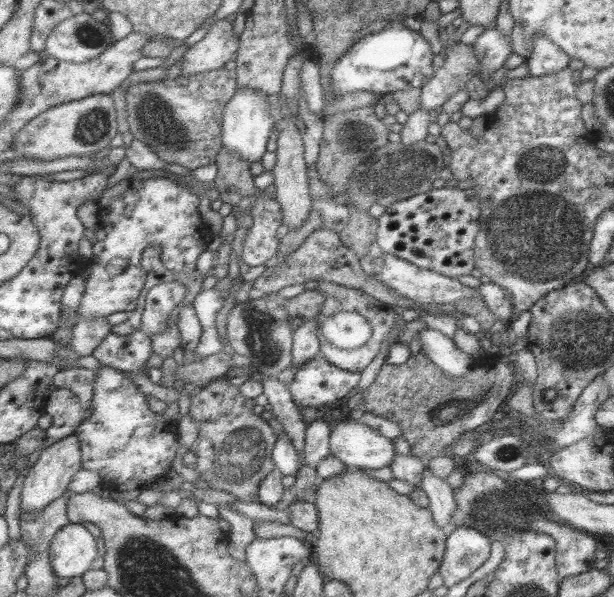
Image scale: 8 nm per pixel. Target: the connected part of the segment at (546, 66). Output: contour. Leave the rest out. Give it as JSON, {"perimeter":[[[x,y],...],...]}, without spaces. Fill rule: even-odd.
{"perimeter":[[[534,32],[532,43],[534,43],[534,48],[531,49],[532,53],[526,60],[526,64],[528,64],[527,76],[548,75],[568,67],[570,56],[562,48],[558,48],[556,44],[550,42],[544,36],[544,32]]]}

